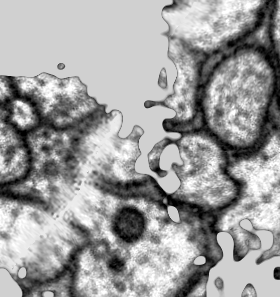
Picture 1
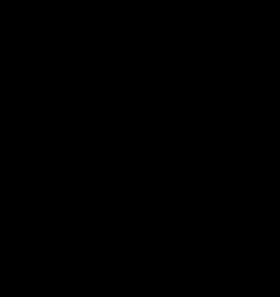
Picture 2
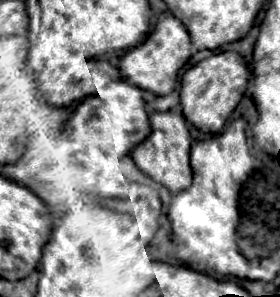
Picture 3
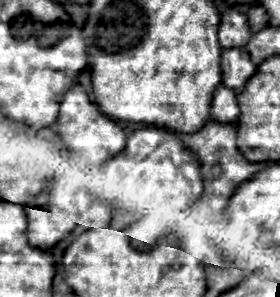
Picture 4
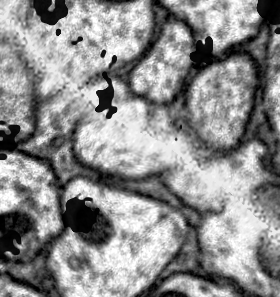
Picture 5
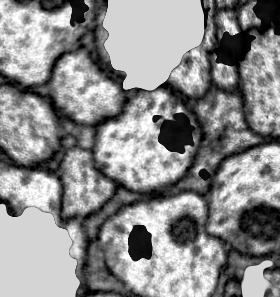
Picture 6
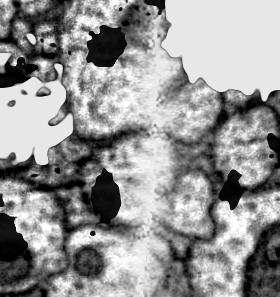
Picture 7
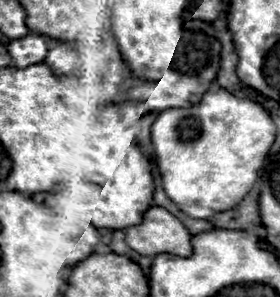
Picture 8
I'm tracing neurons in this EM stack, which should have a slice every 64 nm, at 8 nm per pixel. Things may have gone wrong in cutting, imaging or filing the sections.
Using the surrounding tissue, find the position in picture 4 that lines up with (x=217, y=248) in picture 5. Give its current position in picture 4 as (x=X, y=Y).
(x=32, y=286)

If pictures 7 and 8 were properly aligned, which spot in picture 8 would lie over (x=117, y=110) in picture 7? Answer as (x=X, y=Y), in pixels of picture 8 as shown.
(x=65, y=123)

